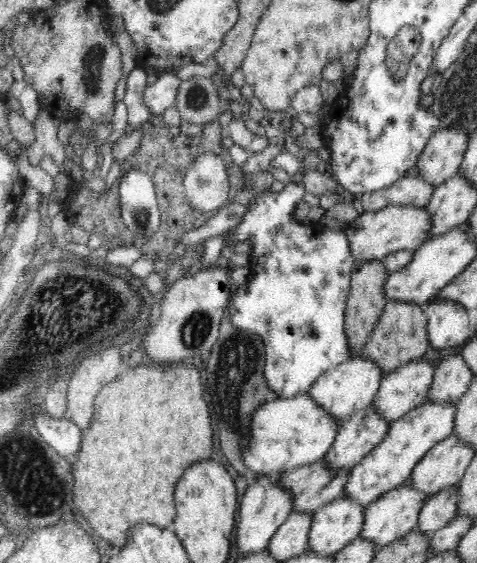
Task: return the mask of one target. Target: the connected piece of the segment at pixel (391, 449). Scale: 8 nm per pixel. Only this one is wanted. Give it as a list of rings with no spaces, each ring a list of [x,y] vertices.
[[[425,401],[404,414],[402,418],[392,421],[385,437],[349,471],[343,490],[344,496],[355,504],[367,507],[376,502],[382,494],[407,483],[412,469],[424,458],[428,450],[453,434],[455,406],[454,402]]]

